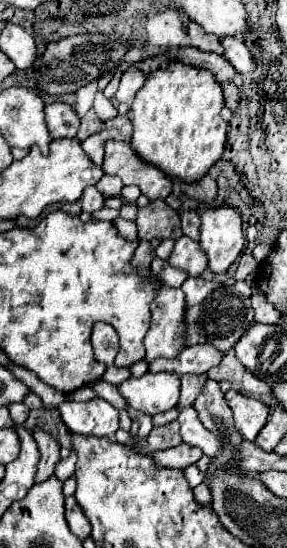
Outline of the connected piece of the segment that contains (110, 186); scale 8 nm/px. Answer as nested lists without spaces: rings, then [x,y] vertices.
[[[104,175],[104,177],[96,183],[96,189],[98,189],[104,197],[118,197],[122,187],[124,187],[122,181],[120,181],[118,177],[110,177],[110,175]]]

